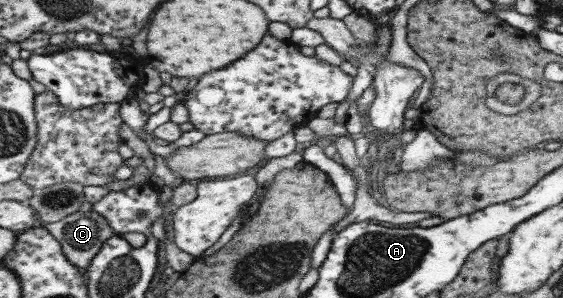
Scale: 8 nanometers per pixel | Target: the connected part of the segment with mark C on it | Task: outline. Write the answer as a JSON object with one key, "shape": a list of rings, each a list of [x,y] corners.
{"shape":[[[91,209],[72,212],[57,222],[44,224],[43,227],[60,245],[67,260],[80,270],[87,268],[104,241],[114,236],[107,219]]]}

